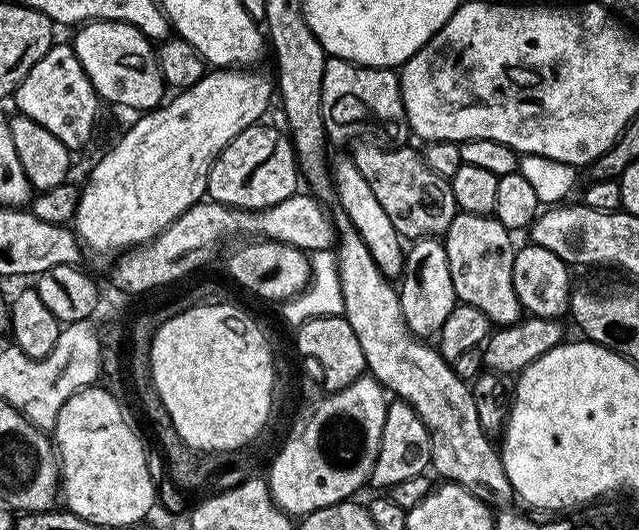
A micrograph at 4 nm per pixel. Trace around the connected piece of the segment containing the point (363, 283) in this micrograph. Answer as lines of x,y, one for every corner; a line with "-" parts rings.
347,215
333,216
337,231
336,256
342,310
348,325
356,332
364,349
366,370
391,396
412,405
430,434
430,467
447,483
455,483
472,493
481,503
506,505
515,498
508,473
504,473
499,448
490,444
491,436
480,425
471,384
454,371
441,351
430,347
408,329
400,309
398,291
391,280
372,261
368,245
358,235

